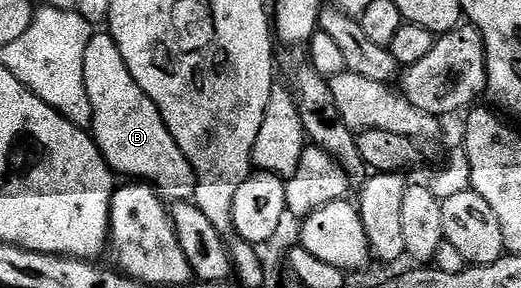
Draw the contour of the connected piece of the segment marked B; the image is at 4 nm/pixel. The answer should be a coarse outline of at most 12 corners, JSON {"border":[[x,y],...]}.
{"border":[[109,32],[87,43],[93,139],[174,202],[197,180]]}

